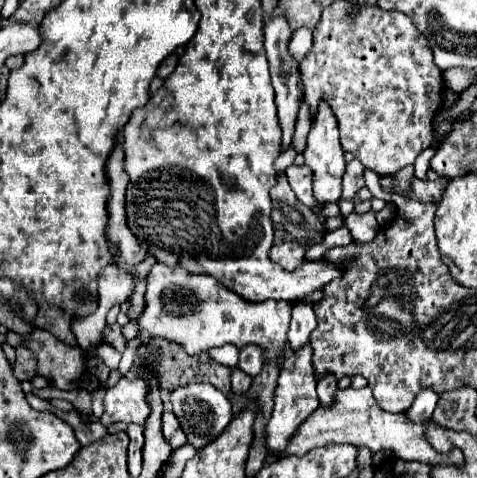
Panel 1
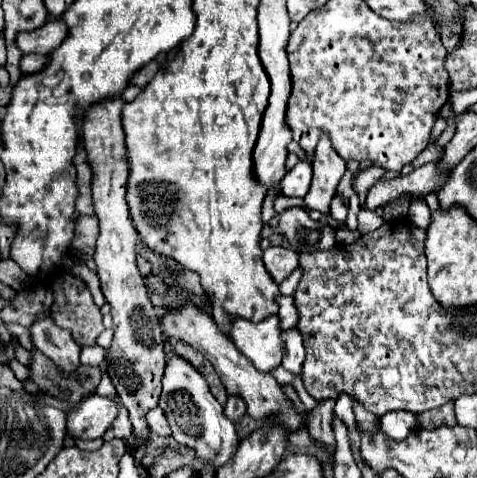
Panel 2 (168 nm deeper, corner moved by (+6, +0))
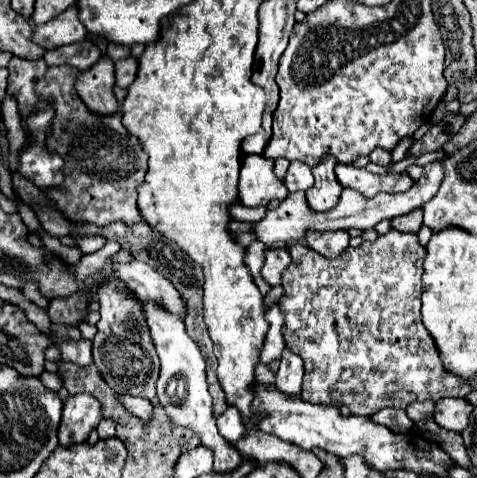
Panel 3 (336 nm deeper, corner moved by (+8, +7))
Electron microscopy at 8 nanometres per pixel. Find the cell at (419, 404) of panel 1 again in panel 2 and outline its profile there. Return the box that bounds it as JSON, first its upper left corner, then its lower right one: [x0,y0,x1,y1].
[380,411,416,439]

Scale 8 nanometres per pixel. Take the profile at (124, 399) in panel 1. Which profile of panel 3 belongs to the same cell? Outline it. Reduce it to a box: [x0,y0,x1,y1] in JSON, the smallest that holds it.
[58,394,100,446]

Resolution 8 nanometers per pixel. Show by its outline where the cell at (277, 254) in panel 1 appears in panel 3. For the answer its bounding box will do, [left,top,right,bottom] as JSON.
[262,248,290,286]

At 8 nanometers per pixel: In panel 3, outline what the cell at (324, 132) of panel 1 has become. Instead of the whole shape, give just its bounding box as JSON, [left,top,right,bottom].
[306,156,342,212]

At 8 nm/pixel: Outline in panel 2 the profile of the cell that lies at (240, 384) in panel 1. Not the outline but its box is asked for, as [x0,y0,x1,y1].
[224,395,246,421]

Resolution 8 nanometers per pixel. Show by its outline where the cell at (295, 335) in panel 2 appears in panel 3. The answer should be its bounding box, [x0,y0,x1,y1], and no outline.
[276,350,304,396]

